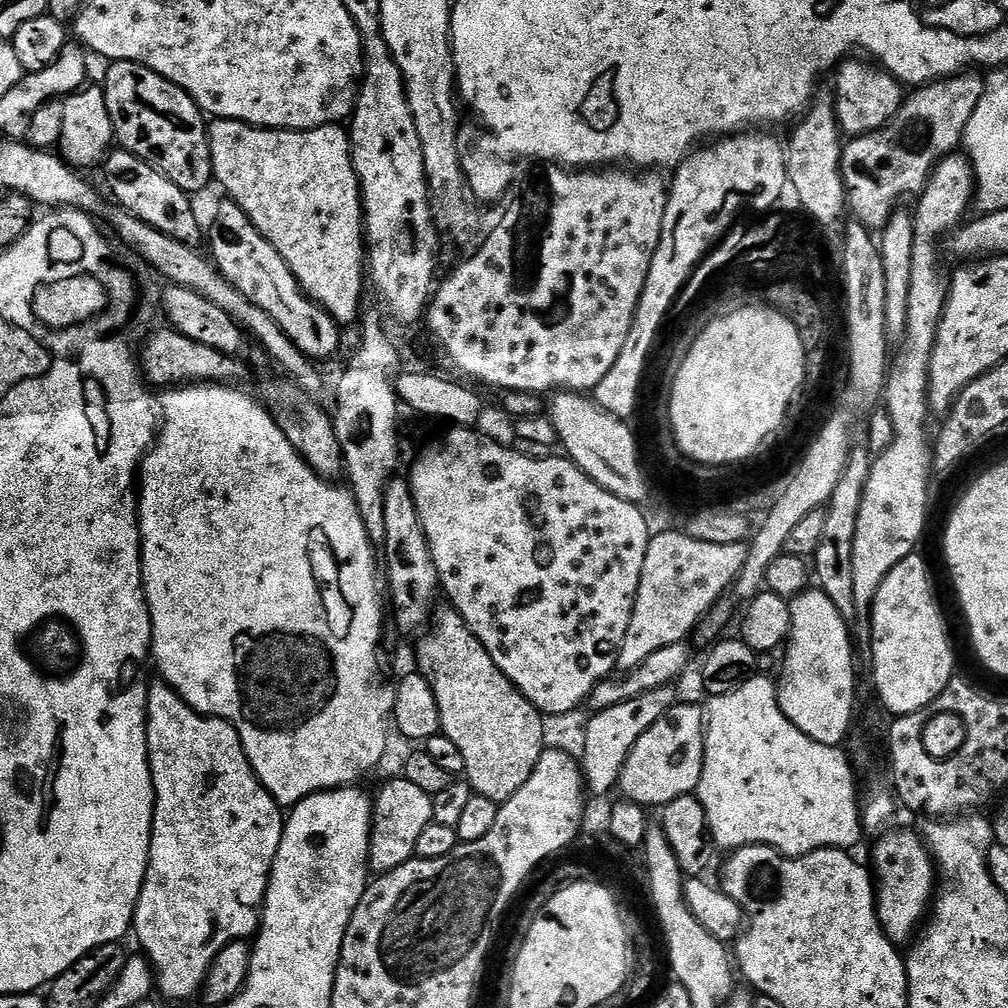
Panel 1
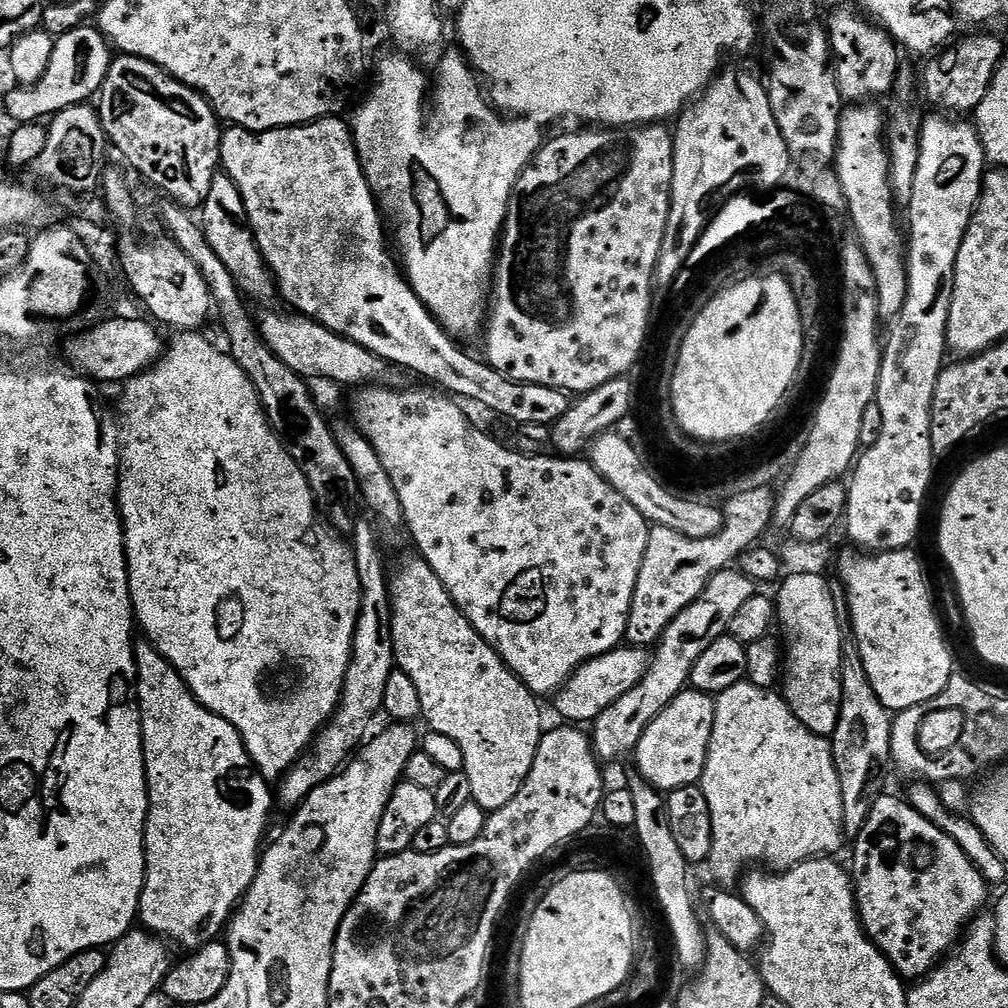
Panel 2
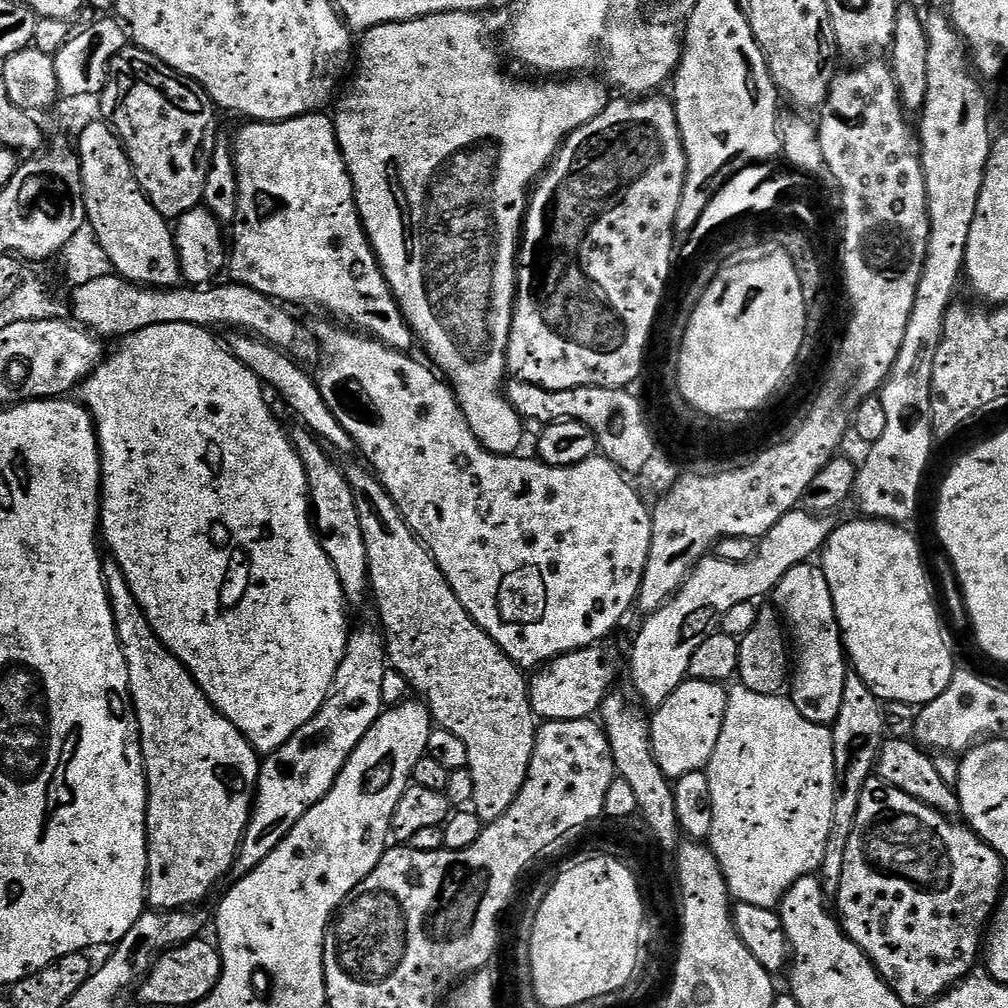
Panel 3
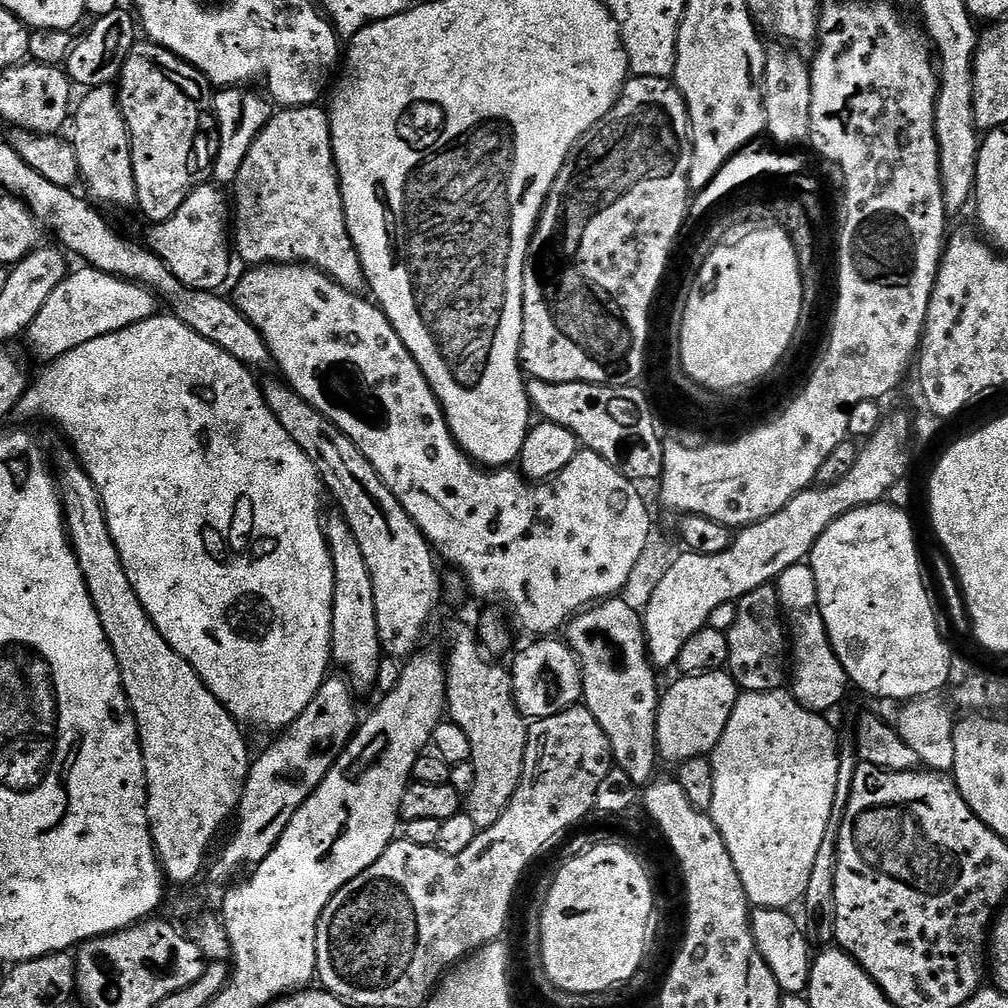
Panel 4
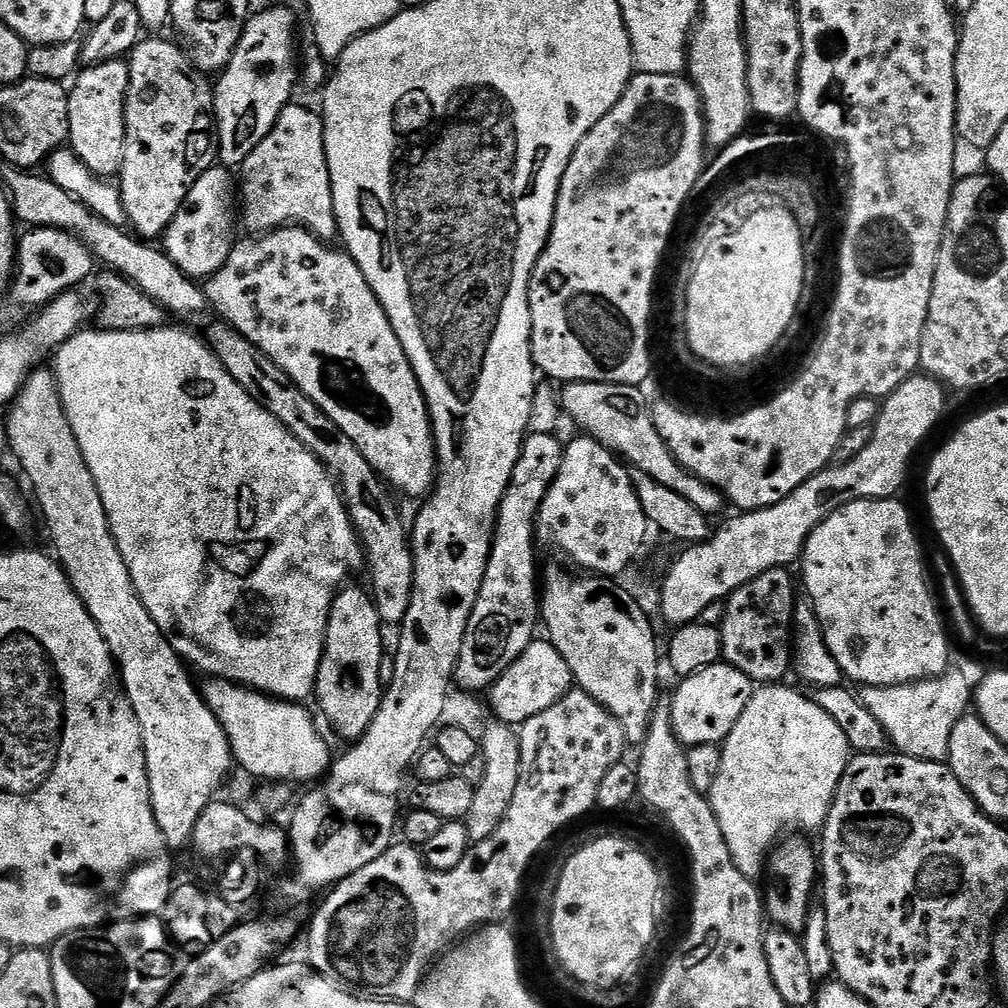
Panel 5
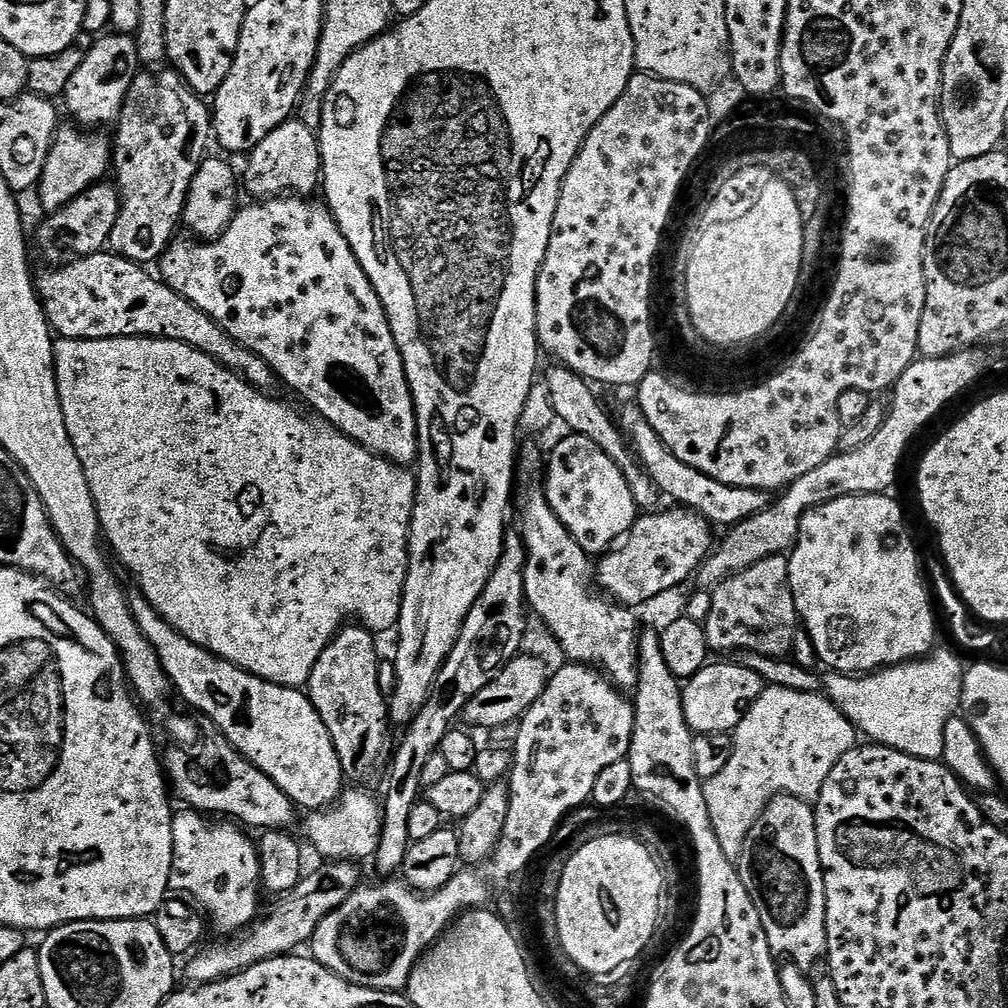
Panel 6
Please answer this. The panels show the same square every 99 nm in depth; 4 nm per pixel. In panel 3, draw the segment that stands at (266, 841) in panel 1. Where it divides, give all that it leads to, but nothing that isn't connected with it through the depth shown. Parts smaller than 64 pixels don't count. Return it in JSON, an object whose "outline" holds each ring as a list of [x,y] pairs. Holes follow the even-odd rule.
{"outline":[[[108,558],[104,560],[104,581],[110,598],[110,606],[116,623],[118,642],[122,646],[122,654],[126,658],[126,670],[130,678],[128,693],[132,695],[132,708],[136,712],[136,721],[140,727],[140,745],[144,755],[144,773],[148,779],[148,886],[146,900],[156,910],[187,910],[199,905],[212,892],[212,887],[232,872],[232,864],[236,861],[236,851],[244,837],[248,819],[252,816],[252,802],[256,798],[256,783],[260,777],[261,757],[253,748],[250,741],[236,729],[219,710],[206,698],[206,694],[198,686],[198,682],[188,673],[188,668],[176,655],[156,637],[156,631],[150,626],[138,598],[130,590],[124,572],[116,565],[116,561]]]}

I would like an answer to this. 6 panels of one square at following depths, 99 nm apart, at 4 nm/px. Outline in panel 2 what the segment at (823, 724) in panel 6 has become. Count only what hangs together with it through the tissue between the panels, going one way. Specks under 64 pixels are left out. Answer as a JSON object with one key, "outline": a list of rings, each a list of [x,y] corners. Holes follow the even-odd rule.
{"outline":[[[747,682],[730,686],[730,690],[719,693],[715,697],[716,709],[714,710],[714,730],[710,738],[708,761],[704,767],[704,777],[700,779],[700,787],[706,794],[706,802],[710,802],[710,818],[712,819],[712,853],[707,858],[707,863],[712,864],[712,872],[721,880],[721,885],[732,886],[745,875],[749,866],[767,866],[772,870],[792,868],[804,860],[813,858],[832,858],[837,854],[840,844],[845,843],[844,827],[842,826],[842,786],[838,786],[838,770],[834,766],[832,745],[827,739],[802,726],[798,718],[790,710],[790,706],[779,691],[759,688]]]}

